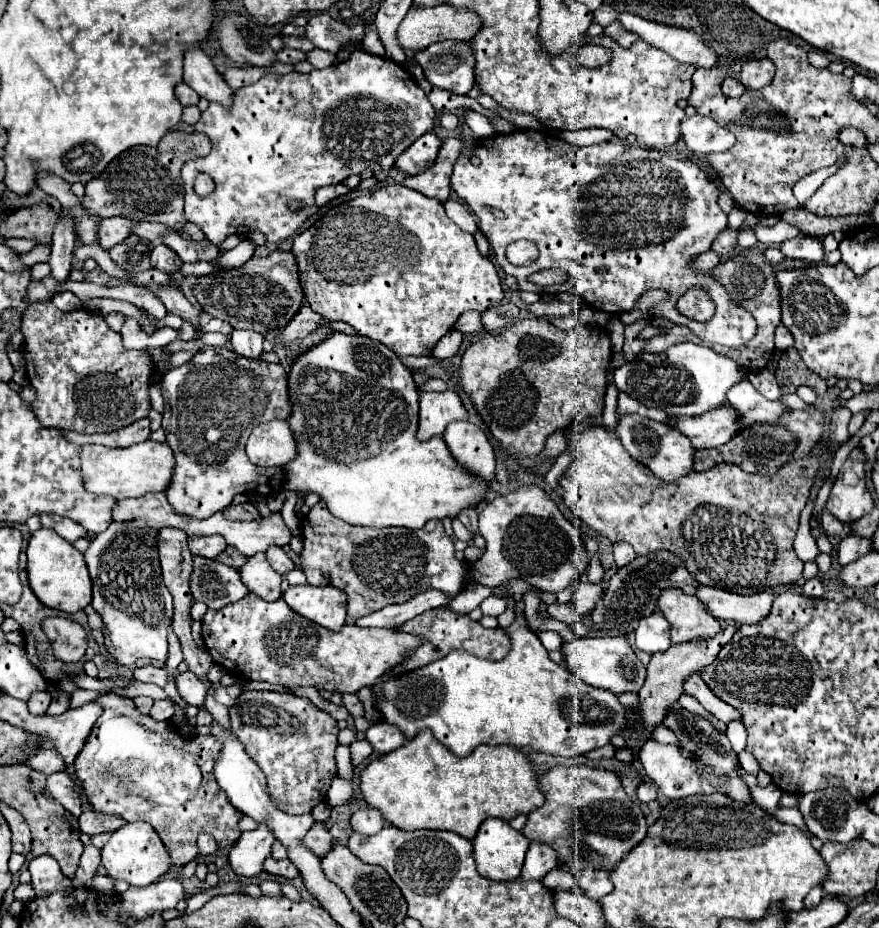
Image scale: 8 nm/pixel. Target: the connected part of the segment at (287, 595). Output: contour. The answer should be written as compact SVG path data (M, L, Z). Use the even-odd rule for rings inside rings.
M292 586L282 594L286 604L304 618L338 632L346 620L346 592L334 586Z

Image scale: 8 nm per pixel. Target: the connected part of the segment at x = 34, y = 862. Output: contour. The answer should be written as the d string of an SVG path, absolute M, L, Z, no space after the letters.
M52 856L32 858L28 864L28 870L32 874L32 888L38 898L54 892L66 894L70 892L70 888L74 888L72 880L60 872L60 866L58 862L54 862Z

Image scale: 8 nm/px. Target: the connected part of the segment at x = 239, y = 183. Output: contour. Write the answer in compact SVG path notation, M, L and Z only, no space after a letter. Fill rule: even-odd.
M352 52L350 58L346 62L336 62L324 70L312 70L310 74L300 74L300 72L290 72L290 74L266 74L262 76L256 84L250 84L250 86L244 86L240 88L236 94L234 94L234 106L232 110L226 110L224 106L220 104L210 104L210 108L206 112L202 112L202 118L196 122L194 126L194 132L202 132L210 138L212 142L212 152L206 156L206 158L198 158L198 160L190 160L182 166L182 180L184 180L184 210L186 210L186 218L188 222L194 222L202 228L202 232L206 234L206 238L212 242L212 244L220 244L224 242L230 234L238 234L238 236L246 236L250 230L260 230L266 234L268 242L280 242L280 240L286 240L288 236L292 236L310 216L314 216L318 212L318 206L314 202L314 194L320 186L330 186L330 184L340 184L344 182L348 176L352 174L360 174L364 170L390 170L394 166L394 162L398 160L398 156L410 146L414 144L416 138L420 138L422 134L430 132L434 128L434 118L436 118L436 110L434 106L430 104L426 92L414 82L414 78L410 76L410 70L406 70L402 64L396 64L384 56L374 56L374 54L368 54L368 52ZM196 172L202 172L202 174L208 174L212 180L214 180L214 192L208 194L208 196L198 196L194 192L194 178L196 178ZM290 200L302 200L306 202L306 208L298 210L298 212L292 212L288 208L288 202Z

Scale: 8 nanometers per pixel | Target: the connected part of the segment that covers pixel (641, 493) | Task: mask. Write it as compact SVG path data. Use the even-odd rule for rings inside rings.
M602 424L578 428L568 438L568 450L574 454L570 468L560 476L566 506L590 528L610 542L630 542L636 554L644 556L656 550L670 550L680 556L702 586L724 588L738 594L762 592L768 586L788 584L802 578L804 562L796 556L792 542L798 530L800 512L810 498L814 478L822 466L818 456L790 460L774 476L748 474L732 464L718 464L710 470L692 470L678 482L662 482L646 466L626 454L618 436Z

